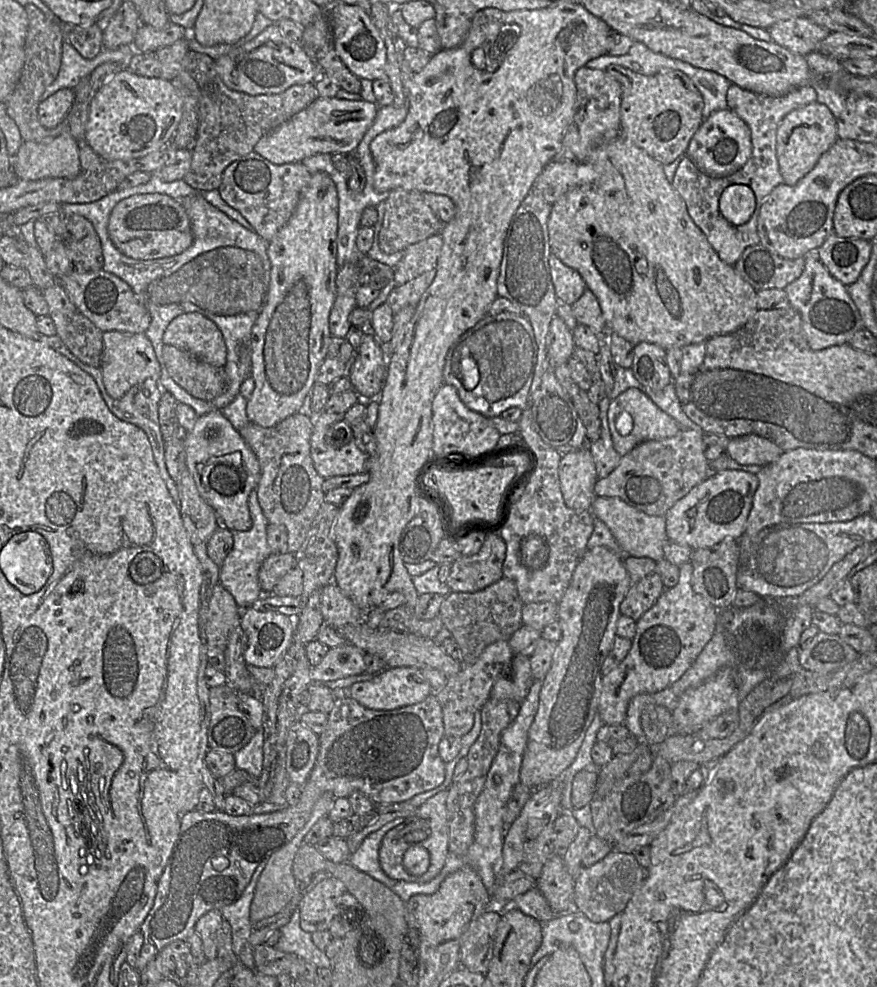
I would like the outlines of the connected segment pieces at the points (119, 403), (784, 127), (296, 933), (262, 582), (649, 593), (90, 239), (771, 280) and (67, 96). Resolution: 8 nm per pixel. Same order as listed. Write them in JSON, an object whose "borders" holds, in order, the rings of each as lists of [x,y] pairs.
{"borders":[[[[56,334],[52,336],[39,335],[38,339],[40,339],[48,347],[52,348],[56,352],[65,356],[67,359],[69,359],[78,367],[80,367],[83,371],[91,375],[93,379],[95,380],[101,392],[101,395],[105,403],[107,404],[108,408],[111,410],[111,412],[120,420],[131,423],[139,427],[147,434],[149,441],[151,443],[151,446],[152,446],[155,462],[159,468],[160,475],[165,480],[166,485],[168,487],[168,490],[173,500],[179,506],[178,490],[177,490],[175,482],[172,480],[172,478],[168,474],[166,464],[165,464],[165,459],[164,459],[165,441],[163,440],[163,437],[160,431],[160,427],[158,423],[158,412],[157,412],[157,407],[159,405],[162,395],[164,394],[164,391],[160,387],[158,381],[155,379],[148,378],[144,382],[133,386],[122,398],[114,399],[108,394],[108,392],[105,389],[105,386],[103,383],[102,372],[99,367],[93,367],[93,366],[87,365],[83,363],[81,360],[79,360],[74,354],[72,354],[69,351],[69,349],[65,346],[61,338],[57,336]]],[[[815,101],[790,111],[780,122],[776,134],[776,154],[783,183],[795,185],[837,139],[837,118],[826,105]]],[[[297,910],[292,914],[289,922],[279,930],[281,936],[275,944],[276,949],[296,954],[317,968],[326,969],[331,967],[333,958],[328,958],[324,950],[320,950],[313,943],[312,933],[301,928]]],[[[274,553],[268,556],[258,572],[259,585],[263,594],[271,594],[276,584],[297,565],[295,554]]],[[[628,556],[623,562],[629,574],[630,588],[620,604],[620,613],[637,621],[656,603],[666,588],[655,560]]],[[[62,217],[65,232],[57,239],[67,251],[73,268],[81,271],[97,271],[103,266],[101,241],[93,225],[84,217]]],[[[759,243],[747,247],[733,266],[756,291],[784,289],[802,274],[805,257],[786,259]]],[[[59,89],[42,100],[37,109],[38,120],[46,128],[53,128],[62,122],[75,100],[74,89]]]]}

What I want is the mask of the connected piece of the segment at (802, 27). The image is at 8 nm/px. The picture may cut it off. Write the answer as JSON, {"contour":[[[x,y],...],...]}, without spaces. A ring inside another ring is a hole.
{"contour":[[[807,17],[779,21],[768,29],[771,40],[793,53],[807,55],[831,32]]]}

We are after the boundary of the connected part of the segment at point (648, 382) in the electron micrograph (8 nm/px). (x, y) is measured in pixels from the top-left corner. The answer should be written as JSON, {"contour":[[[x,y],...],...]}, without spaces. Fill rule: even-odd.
{"contour":[[[640,342],[633,347],[631,371],[646,389],[663,391],[673,381],[666,361],[666,350],[656,344]]]}

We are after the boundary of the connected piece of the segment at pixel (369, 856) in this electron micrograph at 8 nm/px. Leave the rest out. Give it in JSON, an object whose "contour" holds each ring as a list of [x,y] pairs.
{"contour":[[[396,818],[368,835],[361,845],[350,855],[348,862],[389,888],[401,882],[402,880],[391,879],[383,871],[379,862],[379,850],[387,832],[403,823],[404,820],[405,818]]]}

